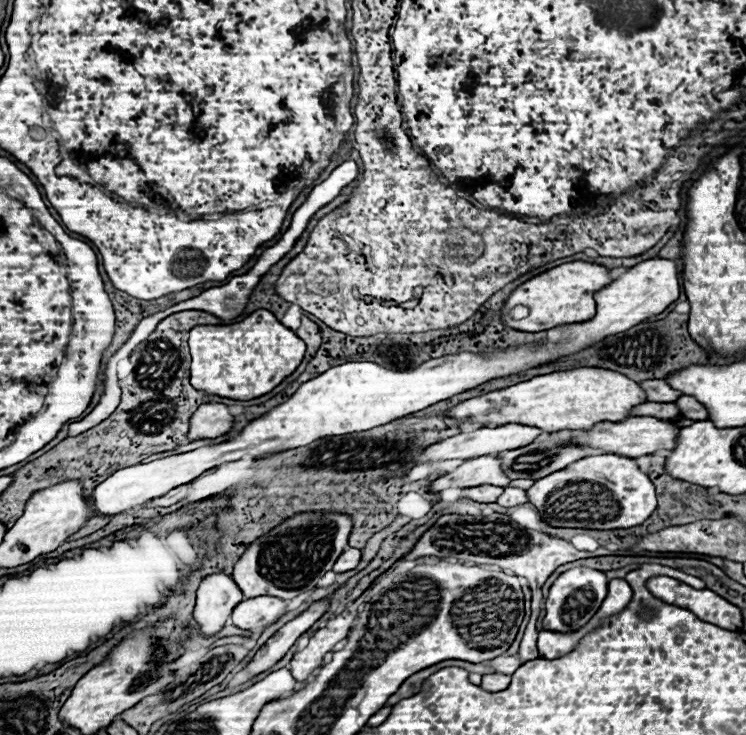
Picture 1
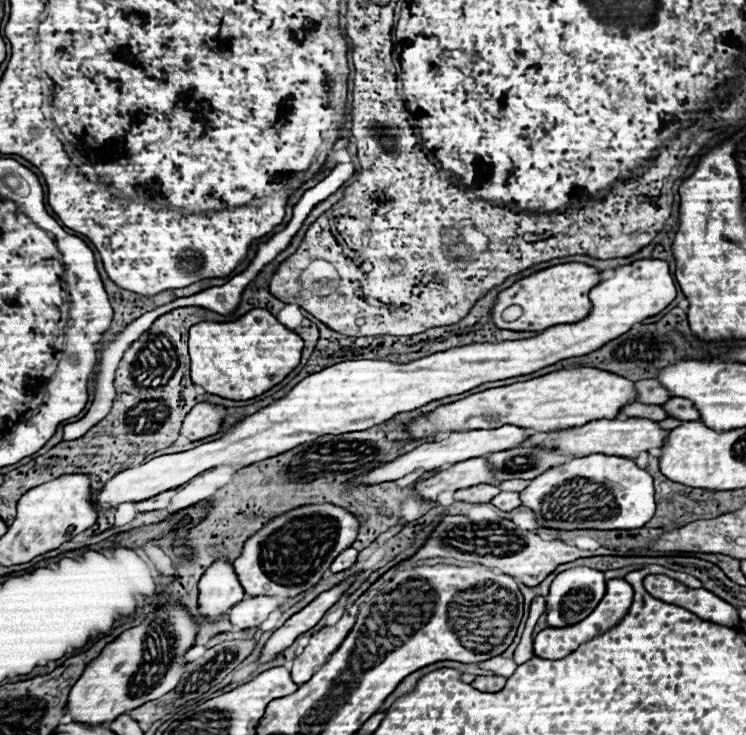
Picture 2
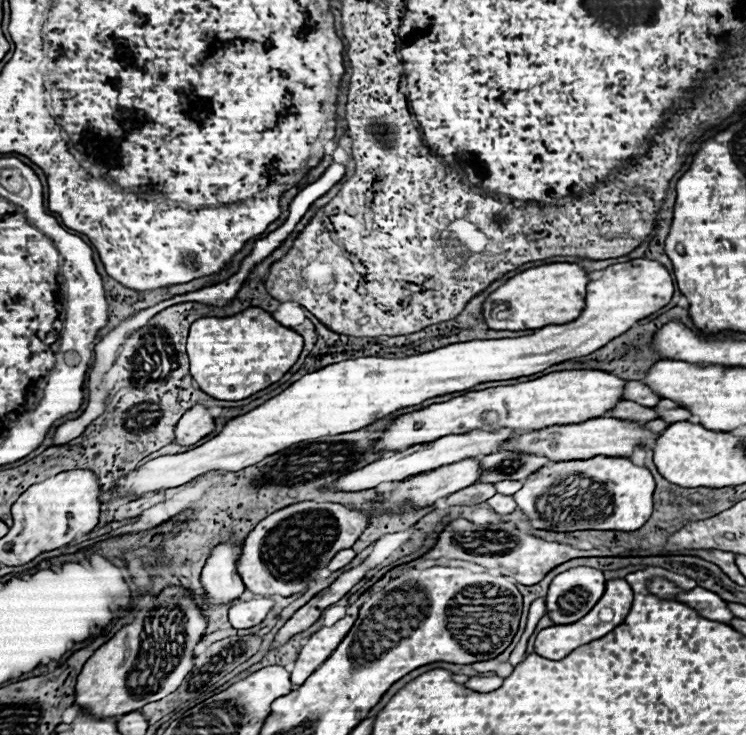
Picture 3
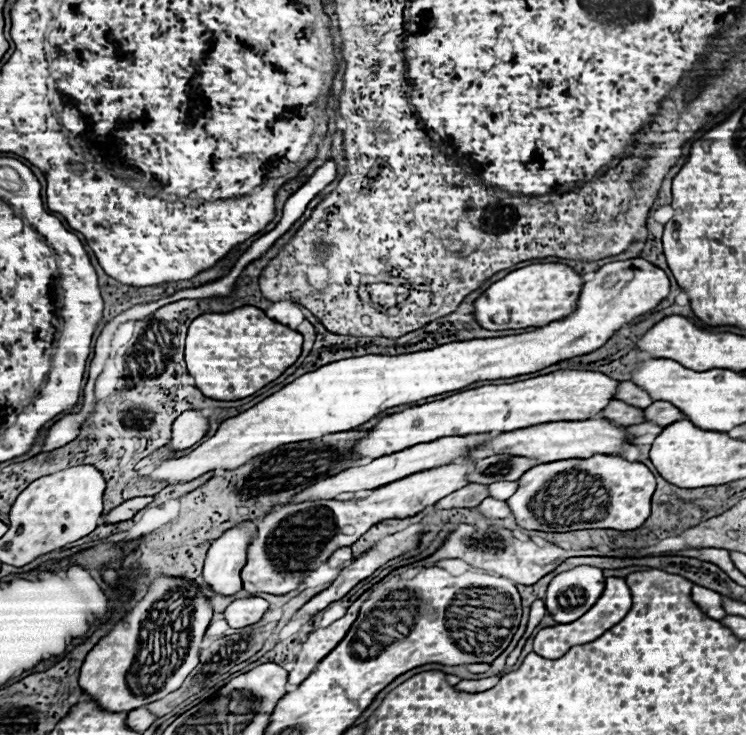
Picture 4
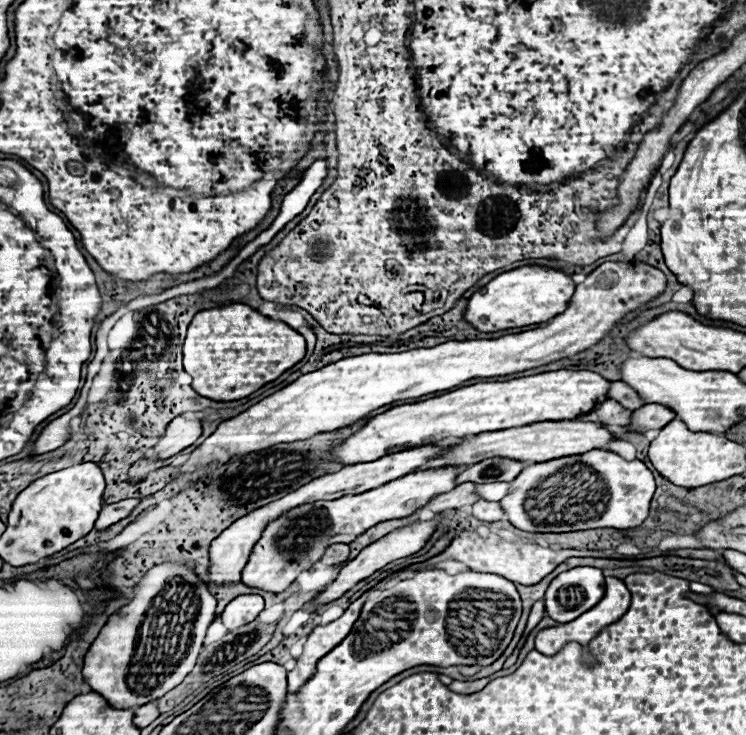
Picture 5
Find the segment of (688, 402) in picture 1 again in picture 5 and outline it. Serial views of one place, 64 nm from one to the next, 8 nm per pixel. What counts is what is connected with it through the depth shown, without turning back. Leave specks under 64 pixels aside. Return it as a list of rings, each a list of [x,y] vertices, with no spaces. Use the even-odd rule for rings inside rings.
[[[648,404],[636,410],[636,414],[632,414],[632,424],[628,428],[632,428],[634,432],[640,430],[660,430],[666,422],[672,422],[672,418],[676,418],[676,412],[670,410],[664,404]]]

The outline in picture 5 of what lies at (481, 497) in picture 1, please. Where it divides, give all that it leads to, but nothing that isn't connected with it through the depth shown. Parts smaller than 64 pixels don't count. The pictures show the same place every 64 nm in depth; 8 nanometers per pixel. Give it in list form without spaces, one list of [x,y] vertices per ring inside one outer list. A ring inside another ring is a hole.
[[[464,482],[464,484],[456,486],[454,490],[432,498],[432,500],[426,504],[426,508],[434,510],[434,512],[444,512],[444,510],[452,510],[452,508],[472,506],[472,504],[476,504],[478,500],[480,500],[480,496],[476,494],[476,484]]]

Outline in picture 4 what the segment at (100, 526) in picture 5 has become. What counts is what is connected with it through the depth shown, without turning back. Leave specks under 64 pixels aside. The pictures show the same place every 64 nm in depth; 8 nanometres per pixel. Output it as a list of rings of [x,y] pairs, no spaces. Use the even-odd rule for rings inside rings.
[[[142,496],[142,498],[126,500],[124,504],[120,504],[118,508],[114,508],[114,510],[106,516],[104,524],[116,524],[116,522],[122,522],[122,520],[130,520],[130,518],[134,518],[134,514],[140,512],[142,508],[146,508],[152,500],[154,500],[154,496]]]

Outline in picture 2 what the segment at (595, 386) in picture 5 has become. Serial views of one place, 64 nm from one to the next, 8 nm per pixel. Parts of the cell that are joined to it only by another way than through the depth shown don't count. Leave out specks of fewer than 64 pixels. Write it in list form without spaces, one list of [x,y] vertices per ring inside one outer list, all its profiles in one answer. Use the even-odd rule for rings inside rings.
[[[574,368],[574,370],[558,370],[550,372],[526,382],[516,382],[512,386],[502,386],[502,388],[490,388],[478,394],[472,394],[468,398],[462,398],[458,402],[446,404],[430,412],[428,416],[420,416],[408,424],[408,434],[412,438],[428,438],[436,436],[440,432],[460,432],[460,430],[478,430],[480,426],[504,426],[512,422],[514,426],[528,426],[536,432],[552,432],[552,430],[566,430],[566,428],[580,428],[586,422],[600,420],[600,418],[618,418],[620,410],[628,404],[636,402],[636,388],[634,382],[608,372],[600,368]]]

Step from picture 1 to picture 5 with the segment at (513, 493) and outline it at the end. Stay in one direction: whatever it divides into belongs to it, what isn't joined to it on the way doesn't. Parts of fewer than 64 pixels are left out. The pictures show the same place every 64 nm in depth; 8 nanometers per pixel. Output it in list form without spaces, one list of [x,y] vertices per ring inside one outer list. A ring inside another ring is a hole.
[[[478,500],[474,506],[472,506],[472,514],[478,518],[478,520],[484,520],[484,522],[496,522],[496,520],[504,520],[508,514],[502,510],[500,502],[488,502],[488,500]]]

